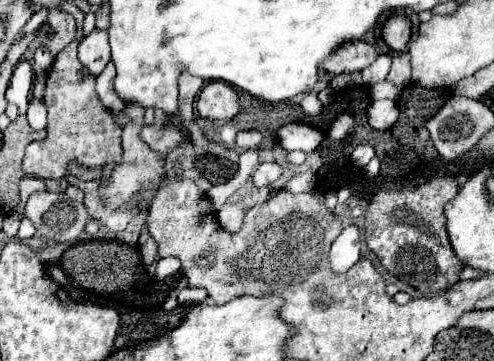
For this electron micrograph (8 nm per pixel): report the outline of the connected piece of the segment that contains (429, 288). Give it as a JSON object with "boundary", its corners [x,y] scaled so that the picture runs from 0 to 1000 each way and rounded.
{"boundary":[[[881,488],[848,521],[763,532],[739,593],[739,670],[771,737],[800,770],[856,814],[885,814],[929,781],[941,726],[917,698],[901,637],[897,576],[917,554],[929,510],[913,488]]]}

